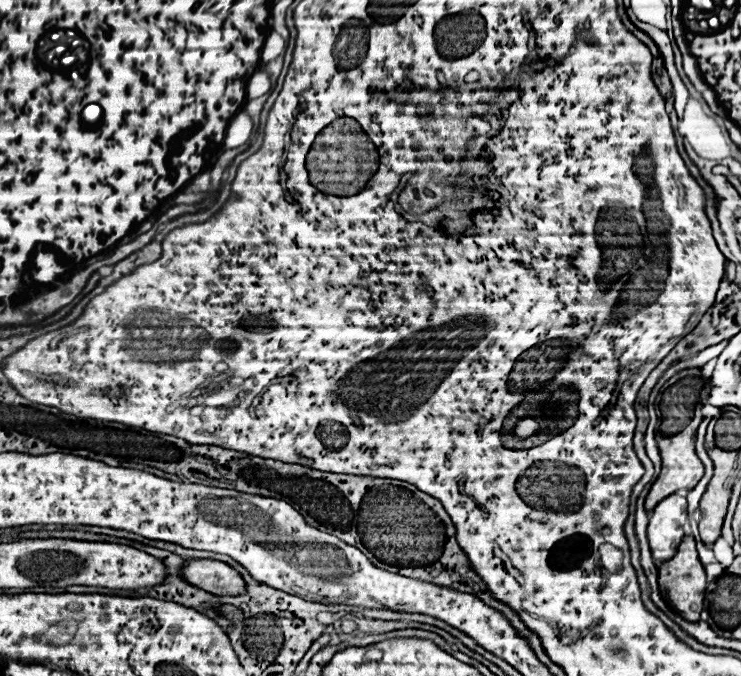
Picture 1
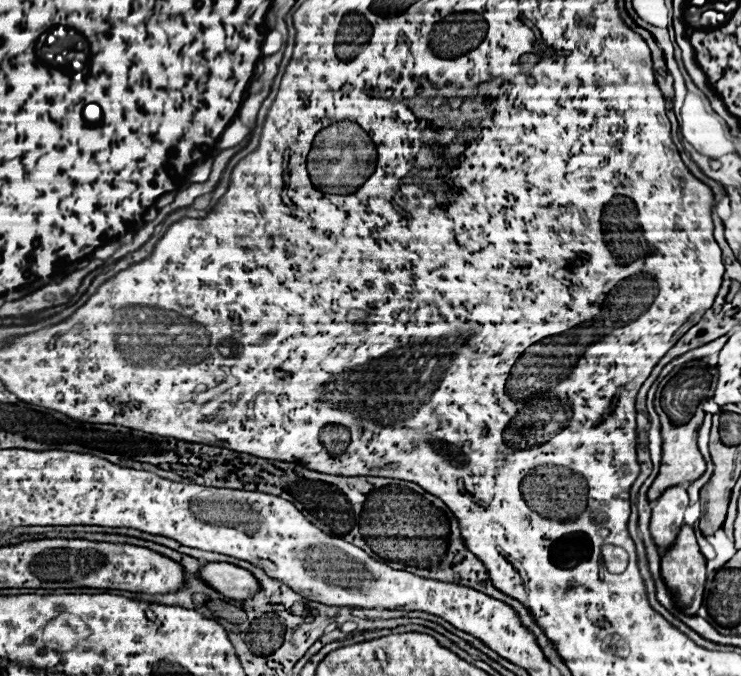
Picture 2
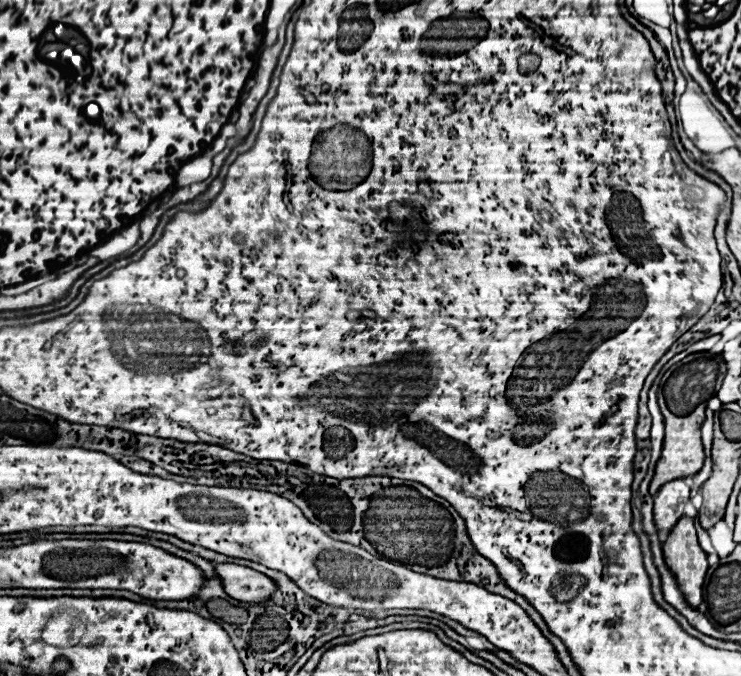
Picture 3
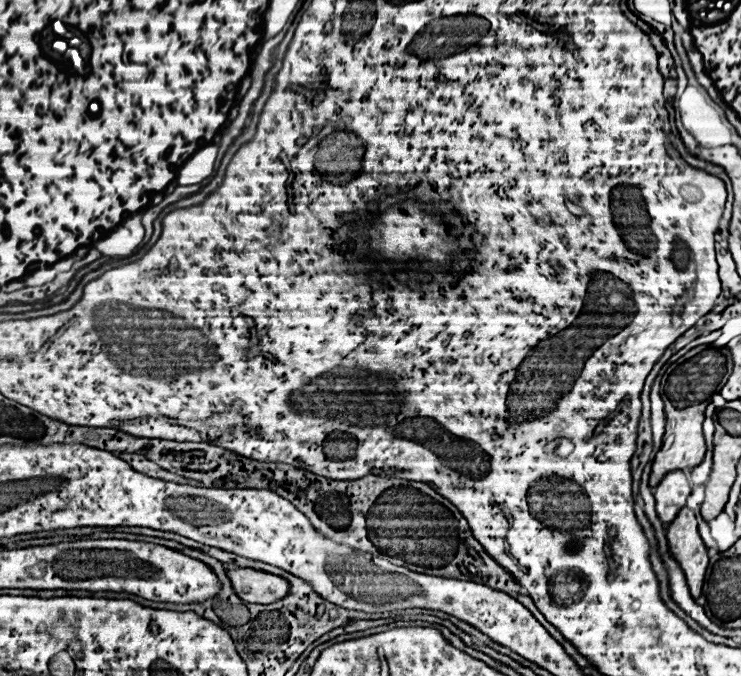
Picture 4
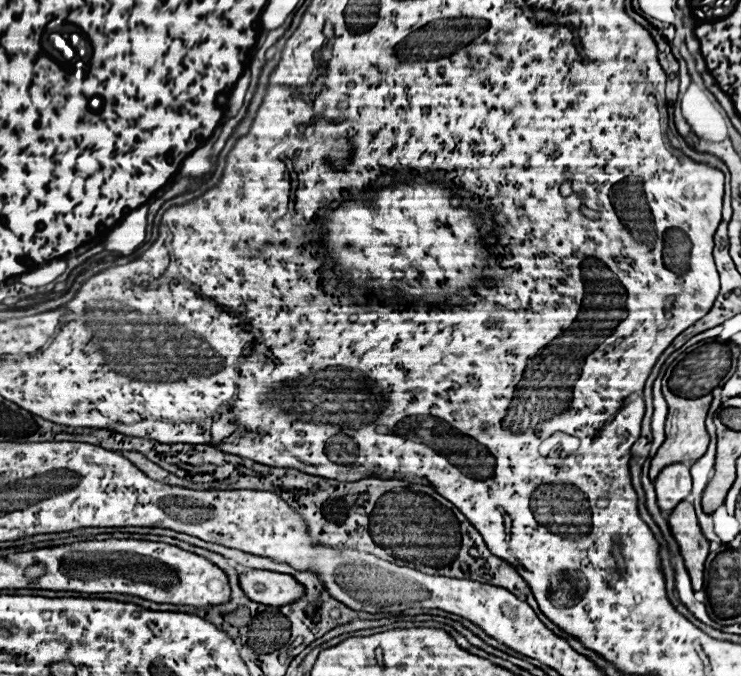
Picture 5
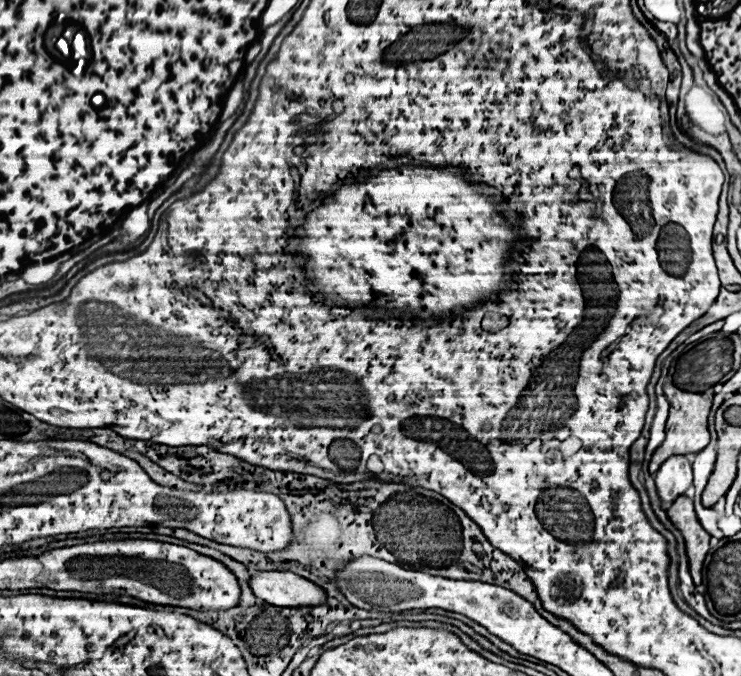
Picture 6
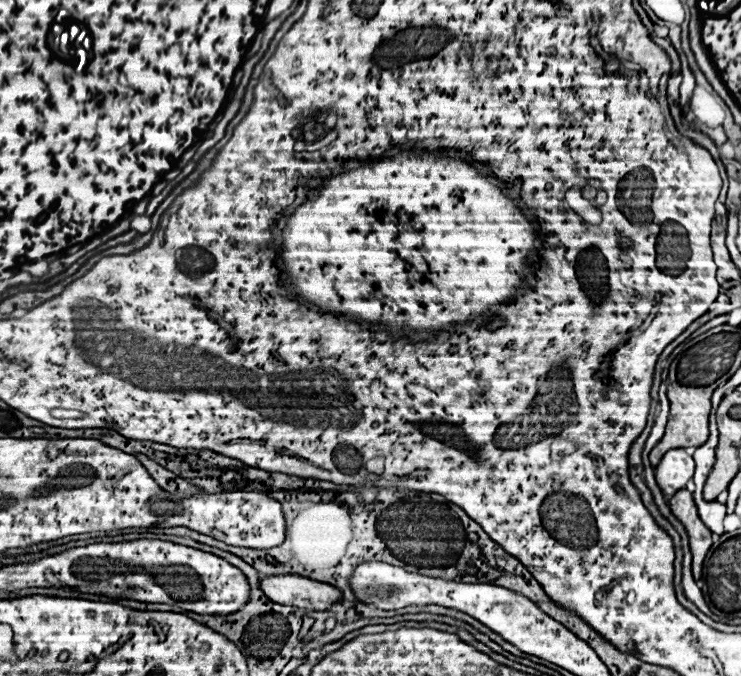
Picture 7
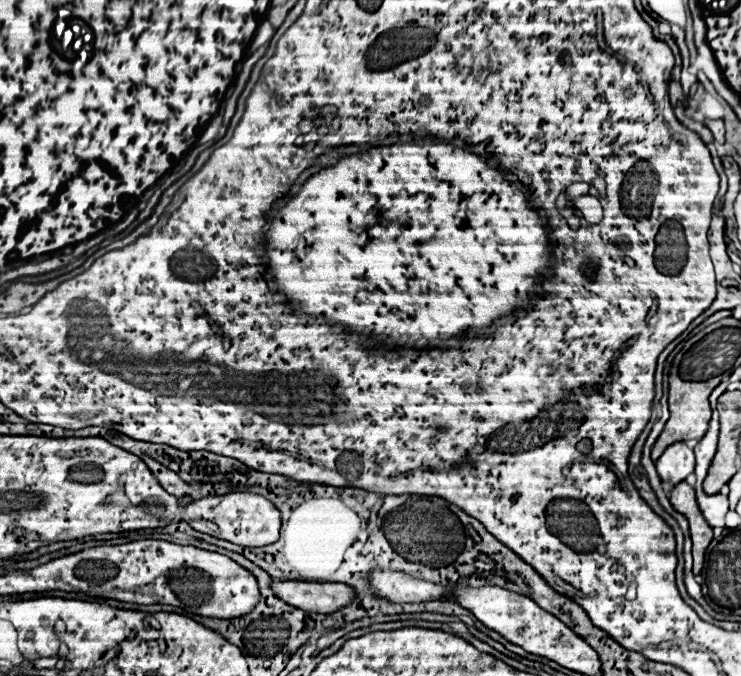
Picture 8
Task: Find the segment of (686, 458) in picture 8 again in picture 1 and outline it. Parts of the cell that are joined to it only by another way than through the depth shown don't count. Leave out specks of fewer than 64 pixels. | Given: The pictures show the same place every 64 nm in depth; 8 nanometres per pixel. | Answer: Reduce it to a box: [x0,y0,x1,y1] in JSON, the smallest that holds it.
[648,492,686,564]

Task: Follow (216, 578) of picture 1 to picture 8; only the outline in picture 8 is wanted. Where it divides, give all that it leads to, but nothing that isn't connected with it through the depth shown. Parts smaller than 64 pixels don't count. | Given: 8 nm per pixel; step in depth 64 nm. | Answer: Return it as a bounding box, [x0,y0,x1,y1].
[272,582,356,614]

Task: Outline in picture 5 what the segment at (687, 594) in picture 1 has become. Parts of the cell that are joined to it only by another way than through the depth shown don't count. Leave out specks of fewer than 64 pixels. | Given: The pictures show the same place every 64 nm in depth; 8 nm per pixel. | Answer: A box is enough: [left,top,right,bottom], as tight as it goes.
[668,500,710,590]

